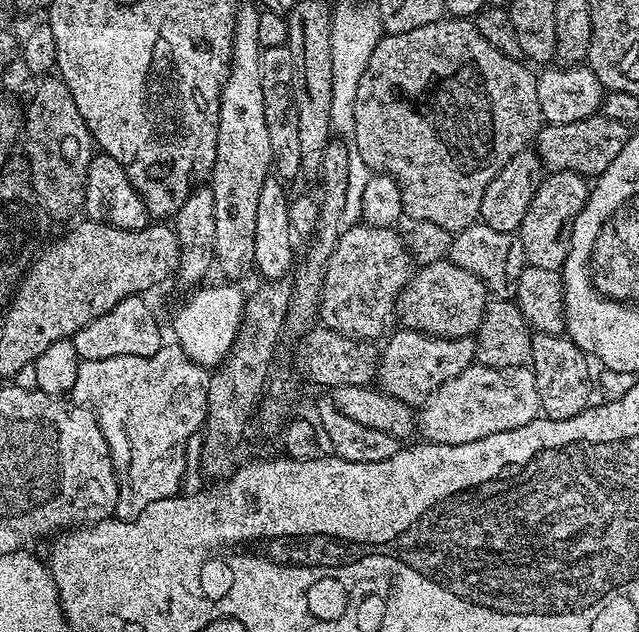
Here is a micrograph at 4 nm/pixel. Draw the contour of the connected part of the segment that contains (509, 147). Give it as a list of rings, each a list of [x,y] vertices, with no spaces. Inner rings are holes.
[[[446,16],[435,23],[427,23],[427,27],[415,27],[415,31],[403,31],[382,36],[380,43],[371,51],[371,60],[367,63],[367,71],[363,71],[363,79],[359,79],[359,91],[355,91],[355,107],[353,108],[352,148],[356,156],[367,163],[373,173],[386,173],[395,183],[399,183],[399,191],[403,195],[404,216],[410,222],[426,221],[436,223],[448,233],[458,233],[474,224],[481,216],[483,191],[487,191],[487,183],[515,159],[524,149],[530,148],[531,142],[541,130],[541,108],[539,107],[539,91],[537,90],[537,73],[529,70],[528,64],[522,63],[516,57],[503,55],[503,51],[495,51],[483,35],[479,35],[476,24],[472,20],[460,17]]]

